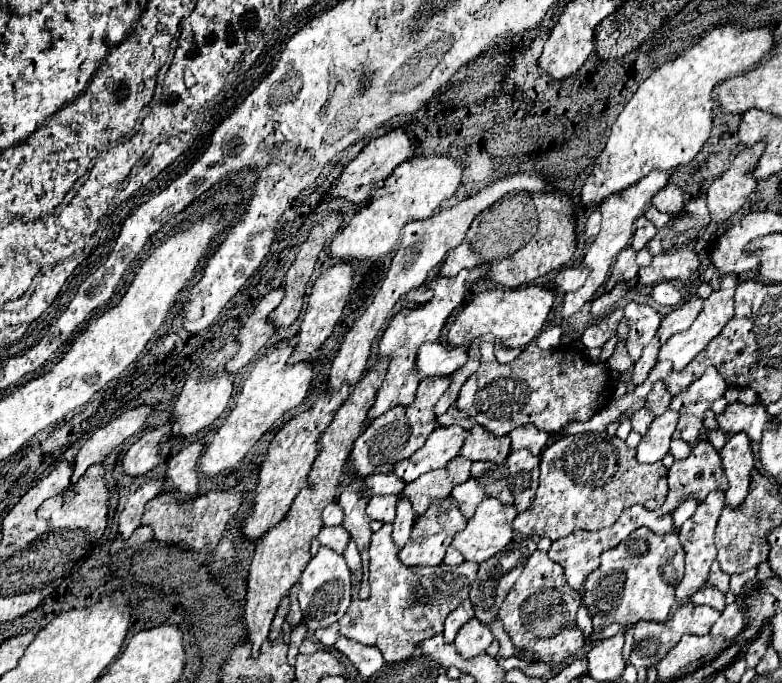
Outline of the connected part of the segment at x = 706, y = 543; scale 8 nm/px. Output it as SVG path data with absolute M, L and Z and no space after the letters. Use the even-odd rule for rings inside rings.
M714 491L710 493L696 509L696 513L690 517L690 521L686 521L680 527L680 543L686 551L686 573L682 577L682 581L676 587L676 599L678 601L686 601L688 597L692 597L708 579L708 571L712 561L716 559L716 547L714 547L714 527L716 521L720 517L720 511L724 507L724 493L722 491Z

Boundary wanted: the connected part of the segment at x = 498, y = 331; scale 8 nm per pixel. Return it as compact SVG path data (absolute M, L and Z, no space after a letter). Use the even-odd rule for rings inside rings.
M538 285L516 287L516 289L494 289L494 291L478 293L470 299L470 303L462 307L460 313L456 313L454 317L456 321L448 329L448 343L452 347L462 347L474 341L476 337L492 333L506 347L524 349L534 337L540 335L546 315L552 309L552 303L554 303L554 293Z

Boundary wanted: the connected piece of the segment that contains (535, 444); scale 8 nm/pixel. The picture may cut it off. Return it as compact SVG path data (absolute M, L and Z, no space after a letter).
M532 423L514 429L514 431L510 433L510 437L512 437L512 449L514 449L514 451L526 447L526 449L530 449L534 455L540 455L542 449L548 445L548 439L550 439L548 433L536 429Z

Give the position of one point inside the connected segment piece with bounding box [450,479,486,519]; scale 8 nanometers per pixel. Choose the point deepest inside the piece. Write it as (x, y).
(468, 494)

